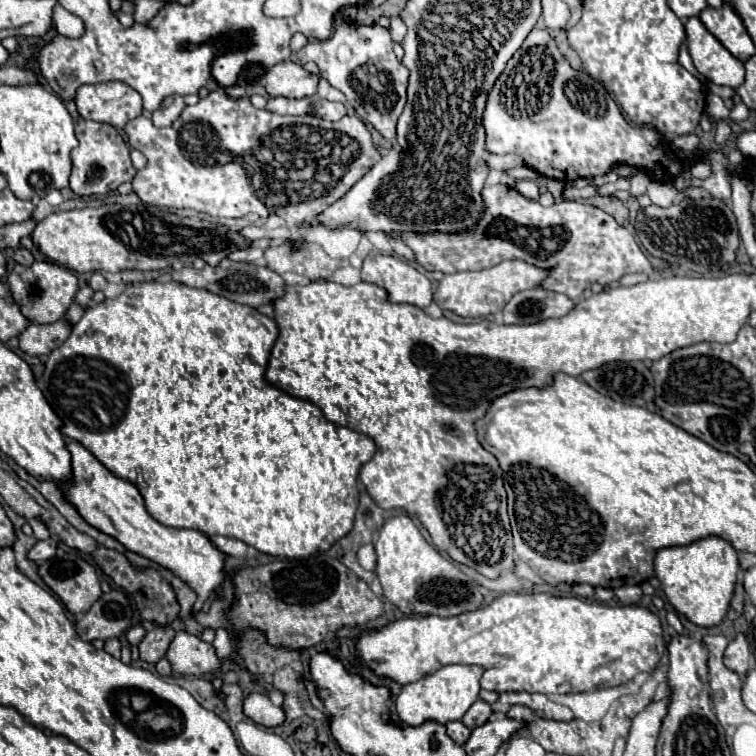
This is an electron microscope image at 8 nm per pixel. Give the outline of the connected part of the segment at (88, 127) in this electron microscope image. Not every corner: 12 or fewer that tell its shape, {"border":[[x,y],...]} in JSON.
{"border":[[79,118],[71,190],[103,196],[131,182],[129,146],[111,124]]}

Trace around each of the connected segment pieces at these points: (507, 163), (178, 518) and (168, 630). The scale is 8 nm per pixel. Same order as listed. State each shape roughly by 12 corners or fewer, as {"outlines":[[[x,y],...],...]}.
{"outlines":[[[489,154],[485,164],[491,170],[523,166],[517,154]],[[175,280],[41,384],[157,522],[353,528],[375,442],[267,382],[279,326]],[[157,626],[139,644],[141,660],[165,658],[175,630]]]}

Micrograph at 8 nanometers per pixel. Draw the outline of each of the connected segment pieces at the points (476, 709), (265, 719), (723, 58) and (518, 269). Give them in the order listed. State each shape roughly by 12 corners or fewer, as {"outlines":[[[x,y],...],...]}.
{"outlines":[[[477,702],[465,712],[463,724],[483,726],[493,714],[491,704]],[[249,694],[243,714],[267,728],[279,726],[285,712],[265,694]],[[697,16],[685,32],[691,60],[709,82],[739,88],[743,62]],[[521,260],[445,274],[433,294],[463,318],[499,312],[539,286],[545,270]]]}

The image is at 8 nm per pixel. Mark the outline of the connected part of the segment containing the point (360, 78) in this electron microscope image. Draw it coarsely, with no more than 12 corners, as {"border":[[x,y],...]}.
{"border":[[345,22],[297,52],[383,138],[409,70],[387,28]]}

